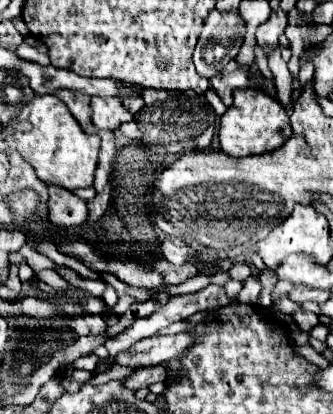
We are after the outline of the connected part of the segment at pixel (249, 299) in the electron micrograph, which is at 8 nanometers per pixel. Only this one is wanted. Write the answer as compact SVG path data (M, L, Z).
M250 277L250 287L248 287L248 283L244 283L244 289L240 291L238 301L254 305L254 303L256 303L256 299L258 299L258 293L260 293L260 283L258 283L258 277Z

